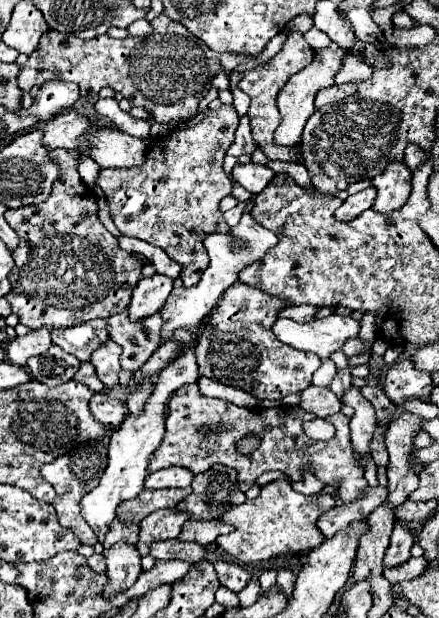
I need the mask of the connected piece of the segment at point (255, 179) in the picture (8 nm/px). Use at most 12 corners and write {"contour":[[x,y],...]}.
{"contour":[[237,164],[233,180],[255,196],[273,178],[267,166]]}

